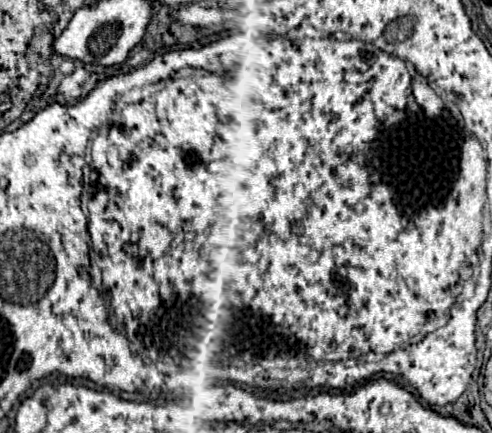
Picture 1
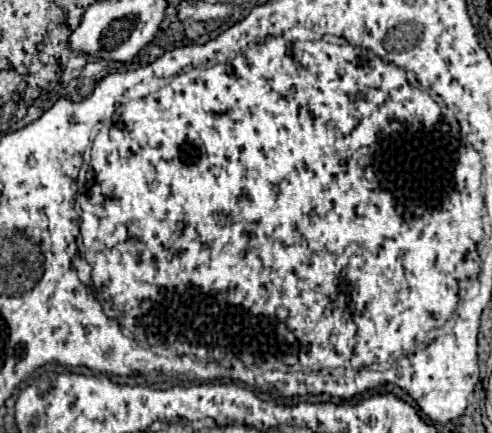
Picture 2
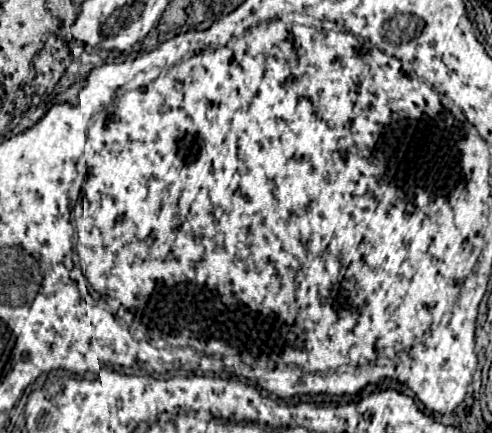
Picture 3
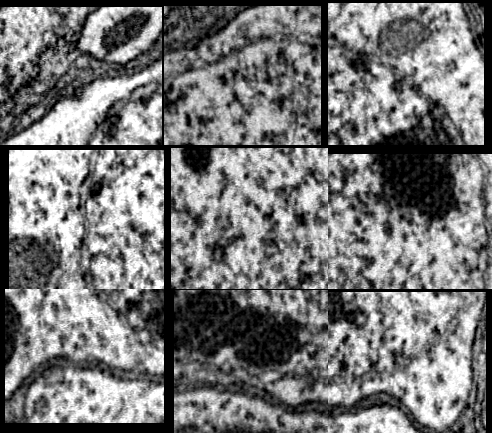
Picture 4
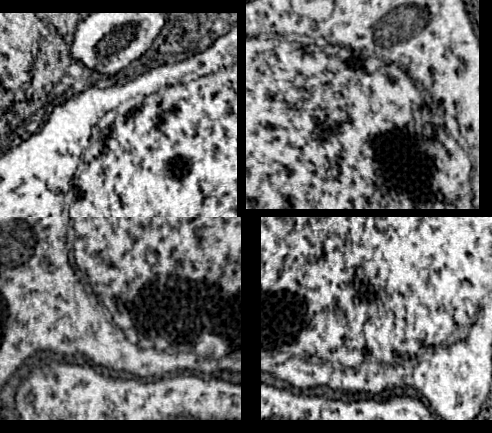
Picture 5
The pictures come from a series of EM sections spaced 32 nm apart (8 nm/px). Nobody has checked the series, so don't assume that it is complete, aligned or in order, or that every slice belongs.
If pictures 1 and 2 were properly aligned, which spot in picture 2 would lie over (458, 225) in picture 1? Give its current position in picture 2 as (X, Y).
(456, 224)

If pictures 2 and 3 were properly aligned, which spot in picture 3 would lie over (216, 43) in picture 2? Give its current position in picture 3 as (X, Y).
(218, 29)

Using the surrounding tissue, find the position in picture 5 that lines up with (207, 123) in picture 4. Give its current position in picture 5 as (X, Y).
(202, 133)

